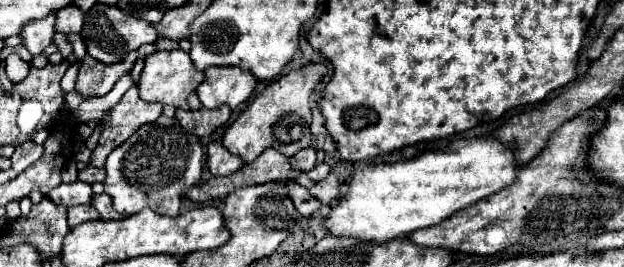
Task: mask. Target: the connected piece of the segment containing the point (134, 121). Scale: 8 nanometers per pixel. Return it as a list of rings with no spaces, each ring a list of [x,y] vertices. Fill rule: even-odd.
[[[133,85],[121,101],[111,109],[109,119],[103,125],[101,139],[93,149],[89,165],[103,167],[107,155],[121,143],[125,143],[141,125],[153,123],[163,113],[163,105],[141,101],[139,89]]]

